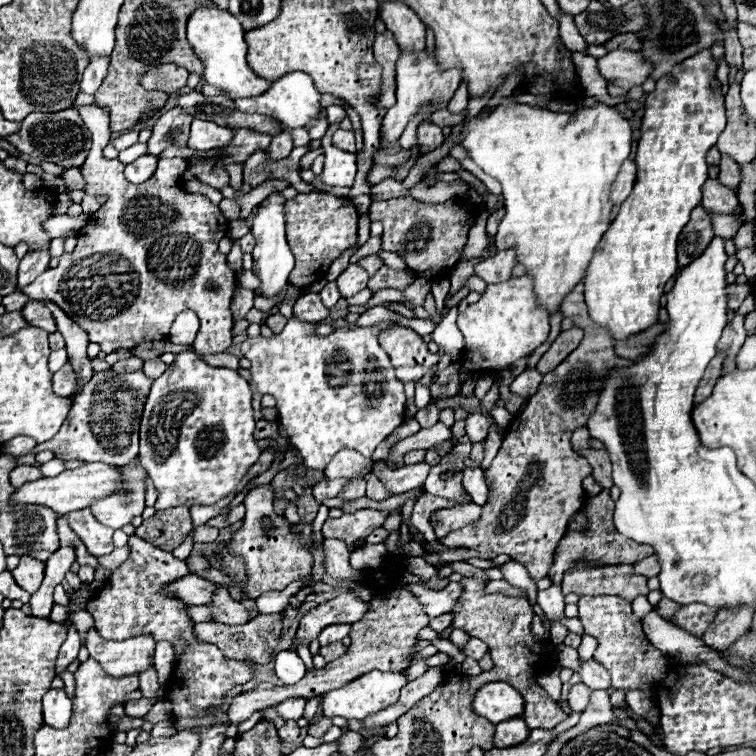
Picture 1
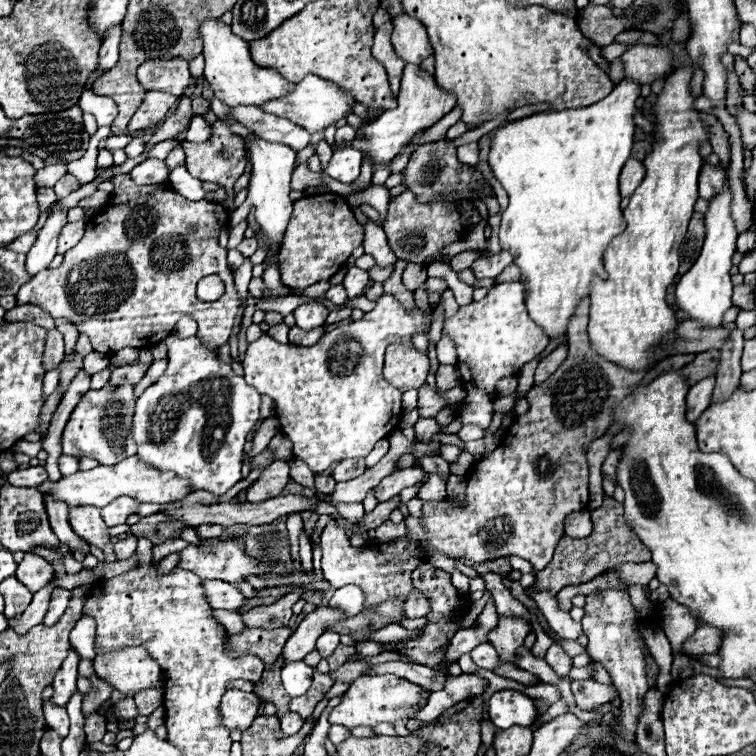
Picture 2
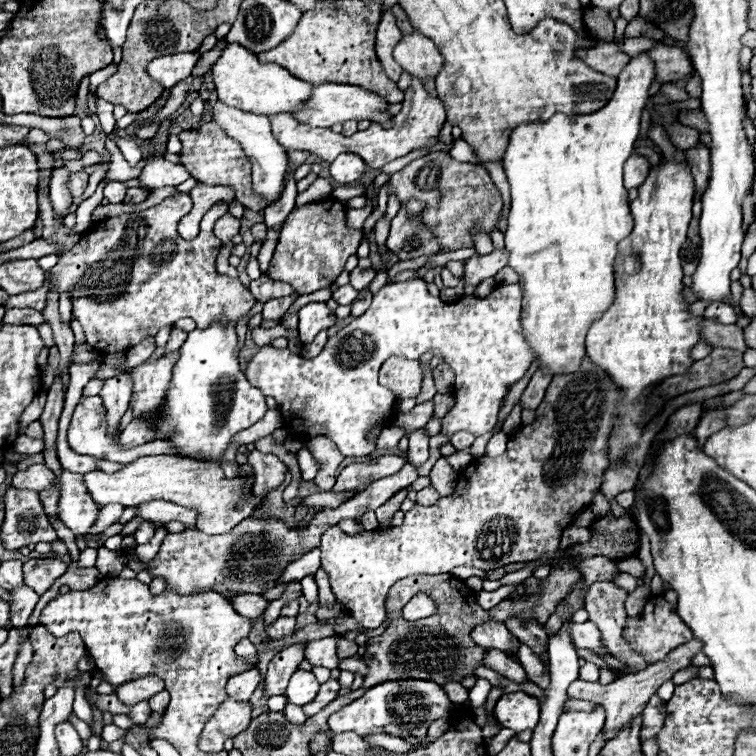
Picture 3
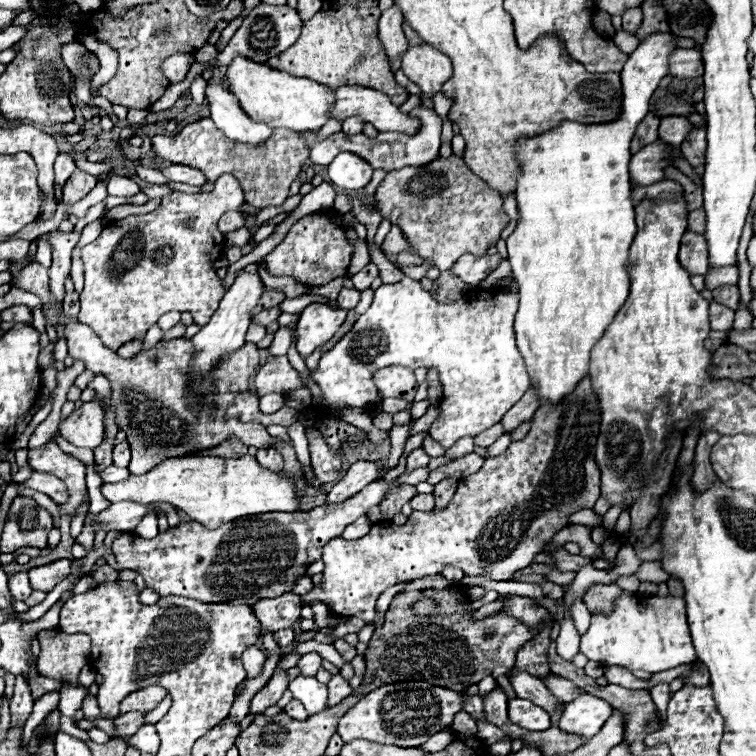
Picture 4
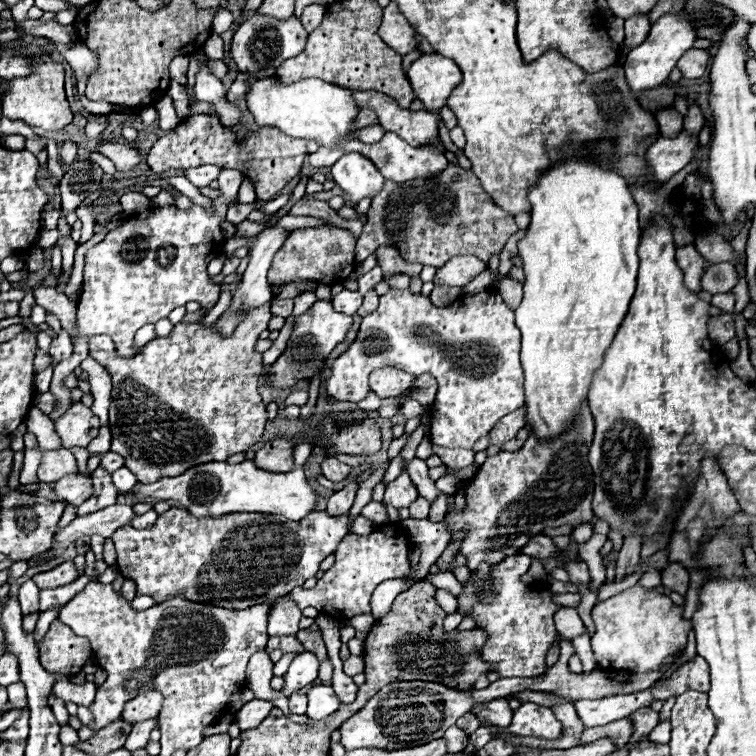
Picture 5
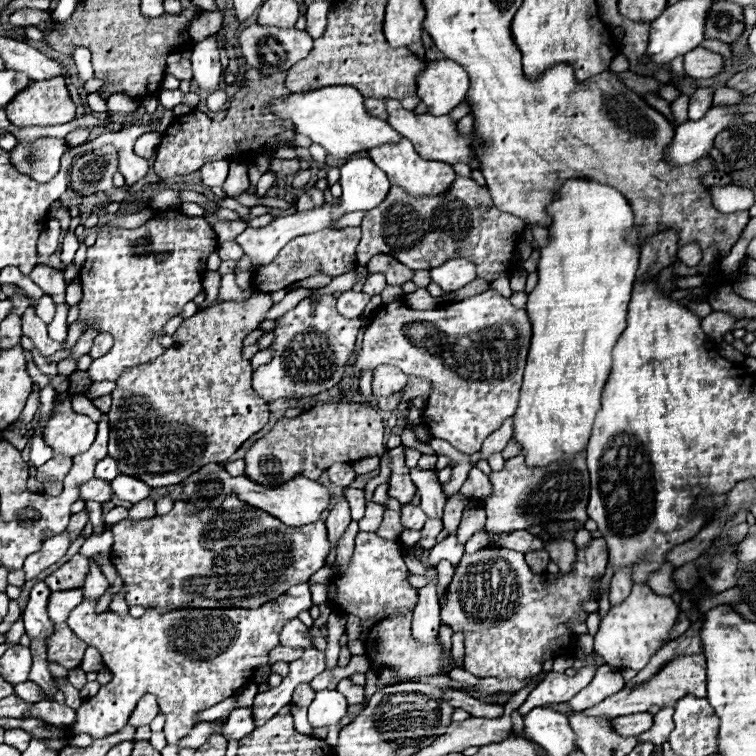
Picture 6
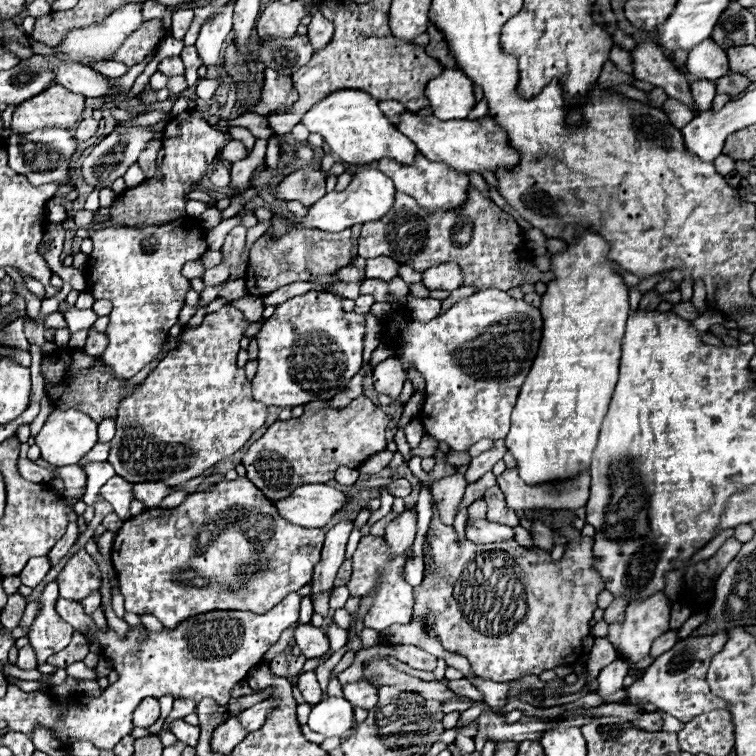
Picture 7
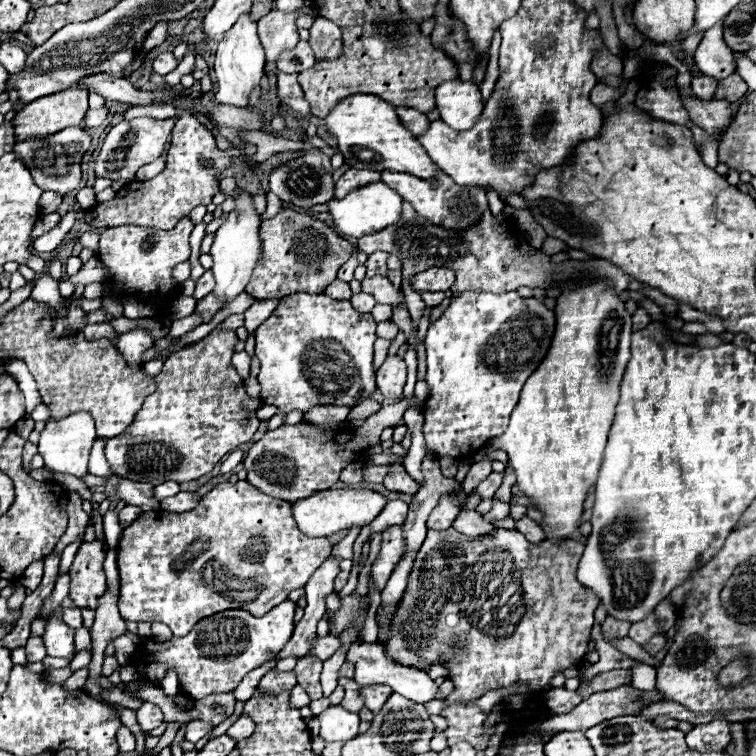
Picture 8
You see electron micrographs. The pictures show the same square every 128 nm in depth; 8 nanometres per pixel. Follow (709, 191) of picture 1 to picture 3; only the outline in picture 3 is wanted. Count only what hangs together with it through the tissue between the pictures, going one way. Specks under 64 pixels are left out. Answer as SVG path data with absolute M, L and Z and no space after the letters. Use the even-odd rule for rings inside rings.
M698 144L696 148L686 150L686 158L692 164L692 174L696 180L696 190L704 194L708 180L710 180L710 150L704 144Z

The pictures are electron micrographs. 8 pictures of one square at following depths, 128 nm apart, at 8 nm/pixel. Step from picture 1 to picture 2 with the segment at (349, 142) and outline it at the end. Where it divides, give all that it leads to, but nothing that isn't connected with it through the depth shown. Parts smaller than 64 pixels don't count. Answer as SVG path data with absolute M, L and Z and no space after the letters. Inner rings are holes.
M342 126L336 132L336 144L348 144L356 138L356 130L352 126Z

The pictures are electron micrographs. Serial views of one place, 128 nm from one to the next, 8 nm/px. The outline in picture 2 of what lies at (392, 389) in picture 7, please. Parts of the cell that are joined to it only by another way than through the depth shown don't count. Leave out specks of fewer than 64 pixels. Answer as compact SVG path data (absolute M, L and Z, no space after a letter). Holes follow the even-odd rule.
M390 344L386 348L384 378L402 392L410 388L420 388L428 376L428 370L430 370L428 356L416 350L414 346Z

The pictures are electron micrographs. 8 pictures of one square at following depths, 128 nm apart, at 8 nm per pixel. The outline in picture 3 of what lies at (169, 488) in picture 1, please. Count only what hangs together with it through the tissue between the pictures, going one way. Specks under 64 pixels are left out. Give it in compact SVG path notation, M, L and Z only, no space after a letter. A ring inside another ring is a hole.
M212 324L208 330L188 332L188 338L180 348L180 358L178 358L178 362L174 364L174 370L172 370L172 380L170 380L170 388L166 390L164 408L160 408L160 412L156 416L136 416L136 418L132 418L130 424L122 430L120 442L124 446L138 446L138 444L144 444L144 442L166 440L176 448L178 456L218 464L224 470L224 478L234 478L240 466L236 462L222 460L222 456L228 450L232 438L240 430L250 428L252 424L256 424L264 416L264 412L268 410L266 408L266 396L258 388L254 388L250 382L246 382L244 372L238 366L238 358L234 354L236 340L238 338L236 338L234 326L224 328L220 324Z

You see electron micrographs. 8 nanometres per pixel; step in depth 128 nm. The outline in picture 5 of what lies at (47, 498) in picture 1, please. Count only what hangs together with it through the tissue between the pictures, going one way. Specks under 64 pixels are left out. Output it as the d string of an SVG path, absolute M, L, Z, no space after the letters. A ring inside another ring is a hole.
M298 444L294 452L294 468L290 472L266 472L256 468L252 460L244 460L240 464L228 462L206 462L178 476L166 476L156 482L144 484L136 482L130 492L120 492L124 498L160 498L174 500L182 504L196 518L222 518L232 512L262 512L262 514L282 514L288 520L300 520L314 510L316 492L306 482L302 464L312 452L312 444Z

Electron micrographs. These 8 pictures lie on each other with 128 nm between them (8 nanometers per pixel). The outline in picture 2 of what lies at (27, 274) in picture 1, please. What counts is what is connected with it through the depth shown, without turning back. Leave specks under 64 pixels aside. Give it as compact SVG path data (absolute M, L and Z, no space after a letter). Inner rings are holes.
M56 210L48 216L34 246L26 254L26 270L30 276L36 276L38 272L46 270L48 264L52 262L52 258L56 256L56 240L58 240L58 234L64 224L66 224L66 210L62 210L62 212Z

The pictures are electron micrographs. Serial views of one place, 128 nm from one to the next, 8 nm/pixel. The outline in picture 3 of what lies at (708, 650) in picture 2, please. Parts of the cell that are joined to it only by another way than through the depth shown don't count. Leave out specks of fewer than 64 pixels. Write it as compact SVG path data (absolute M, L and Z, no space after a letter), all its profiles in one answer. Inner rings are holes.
M692 638L690 642L674 648L672 654L668 654L664 660L660 660L660 662L656 662L656 664L650 664L650 666L648 666L646 670L642 670L640 674L626 674L626 676L616 678L612 684L606 684L606 686L602 686L602 684L598 684L598 682L576 680L576 682L572 682L572 686L568 688L568 698L592 700L592 702L604 706L604 710L606 710L606 740L610 740L610 738L616 734L616 730L618 730L620 726L624 726L624 722L632 720L636 714L642 712L644 704L646 704L648 698L662 686L662 682L670 680L670 678L674 676L674 672L686 668L686 666L692 662L694 654L702 652L702 648L704 648L704 642L700 642L698 638Z

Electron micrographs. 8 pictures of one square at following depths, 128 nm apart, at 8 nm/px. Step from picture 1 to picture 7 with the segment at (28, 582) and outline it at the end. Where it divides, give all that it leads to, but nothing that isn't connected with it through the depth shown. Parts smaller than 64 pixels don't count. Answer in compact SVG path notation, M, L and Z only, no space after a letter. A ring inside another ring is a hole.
M86 550L76 552L56 580L60 598L68 600L82 600L94 590L100 590L100 570Z

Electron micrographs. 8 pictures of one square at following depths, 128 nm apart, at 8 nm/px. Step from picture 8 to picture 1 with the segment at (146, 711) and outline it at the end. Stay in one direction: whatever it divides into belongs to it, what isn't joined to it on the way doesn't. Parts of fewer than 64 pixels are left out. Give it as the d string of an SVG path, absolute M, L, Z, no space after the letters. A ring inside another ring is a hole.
M92 628L88 630L88 638L92 638L92 644L86 644L90 656L98 660L110 676L140 674L144 666L152 664L156 640L150 634L140 634L122 642L108 642Z

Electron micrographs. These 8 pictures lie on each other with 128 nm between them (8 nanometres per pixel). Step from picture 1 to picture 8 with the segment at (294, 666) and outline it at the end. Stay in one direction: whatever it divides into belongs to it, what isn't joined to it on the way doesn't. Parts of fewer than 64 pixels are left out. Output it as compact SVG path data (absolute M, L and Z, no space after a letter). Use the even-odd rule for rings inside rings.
M340 704L328 706L316 718L320 722L320 736L326 742L346 742L358 734L358 724L360 724L358 714L348 712Z

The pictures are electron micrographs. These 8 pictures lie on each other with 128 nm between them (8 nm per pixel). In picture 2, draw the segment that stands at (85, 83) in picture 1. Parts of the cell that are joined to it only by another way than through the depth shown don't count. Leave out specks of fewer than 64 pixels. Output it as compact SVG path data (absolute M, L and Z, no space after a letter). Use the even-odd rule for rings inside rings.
M120 24L114 26L108 32L108 38L102 42L100 52L98 52L98 66L90 72L90 84L94 84L98 72L106 72L112 66L116 66L116 62L118 62L118 46L120 46L120 34L122 34L120 32Z

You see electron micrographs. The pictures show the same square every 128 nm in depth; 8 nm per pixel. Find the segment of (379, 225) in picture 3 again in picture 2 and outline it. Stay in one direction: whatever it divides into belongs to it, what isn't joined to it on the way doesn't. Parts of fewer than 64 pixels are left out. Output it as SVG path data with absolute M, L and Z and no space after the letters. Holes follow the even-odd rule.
M374 184L374 186L370 186L364 192L348 196L347 202L352 209L355 209L361 204L370 204L372 208L376 208L380 212L380 216L384 220L386 208L388 208L388 202L390 202L390 190L384 184Z

